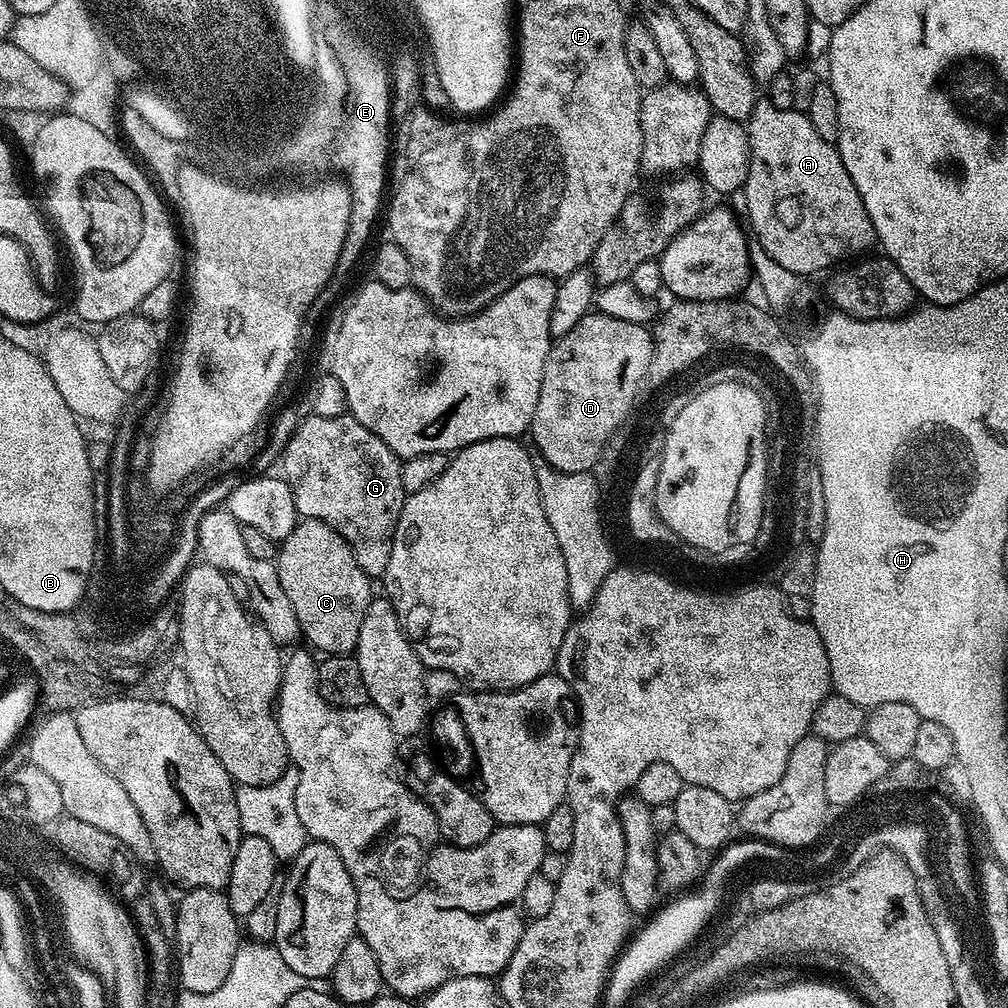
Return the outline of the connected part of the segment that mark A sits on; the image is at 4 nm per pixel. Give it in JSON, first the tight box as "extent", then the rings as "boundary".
{"extent":[742,98,875,276],"boundary":[[[760,98],[746,124],[751,160],[747,182],[742,189],[747,200],[744,212],[758,235],[755,236],[757,243],[783,269],[799,276],[814,274],[875,245],[873,223],[866,213],[857,187],[842,165],[840,152],[818,134],[807,113],[796,109],[778,110],[767,98]]]}

